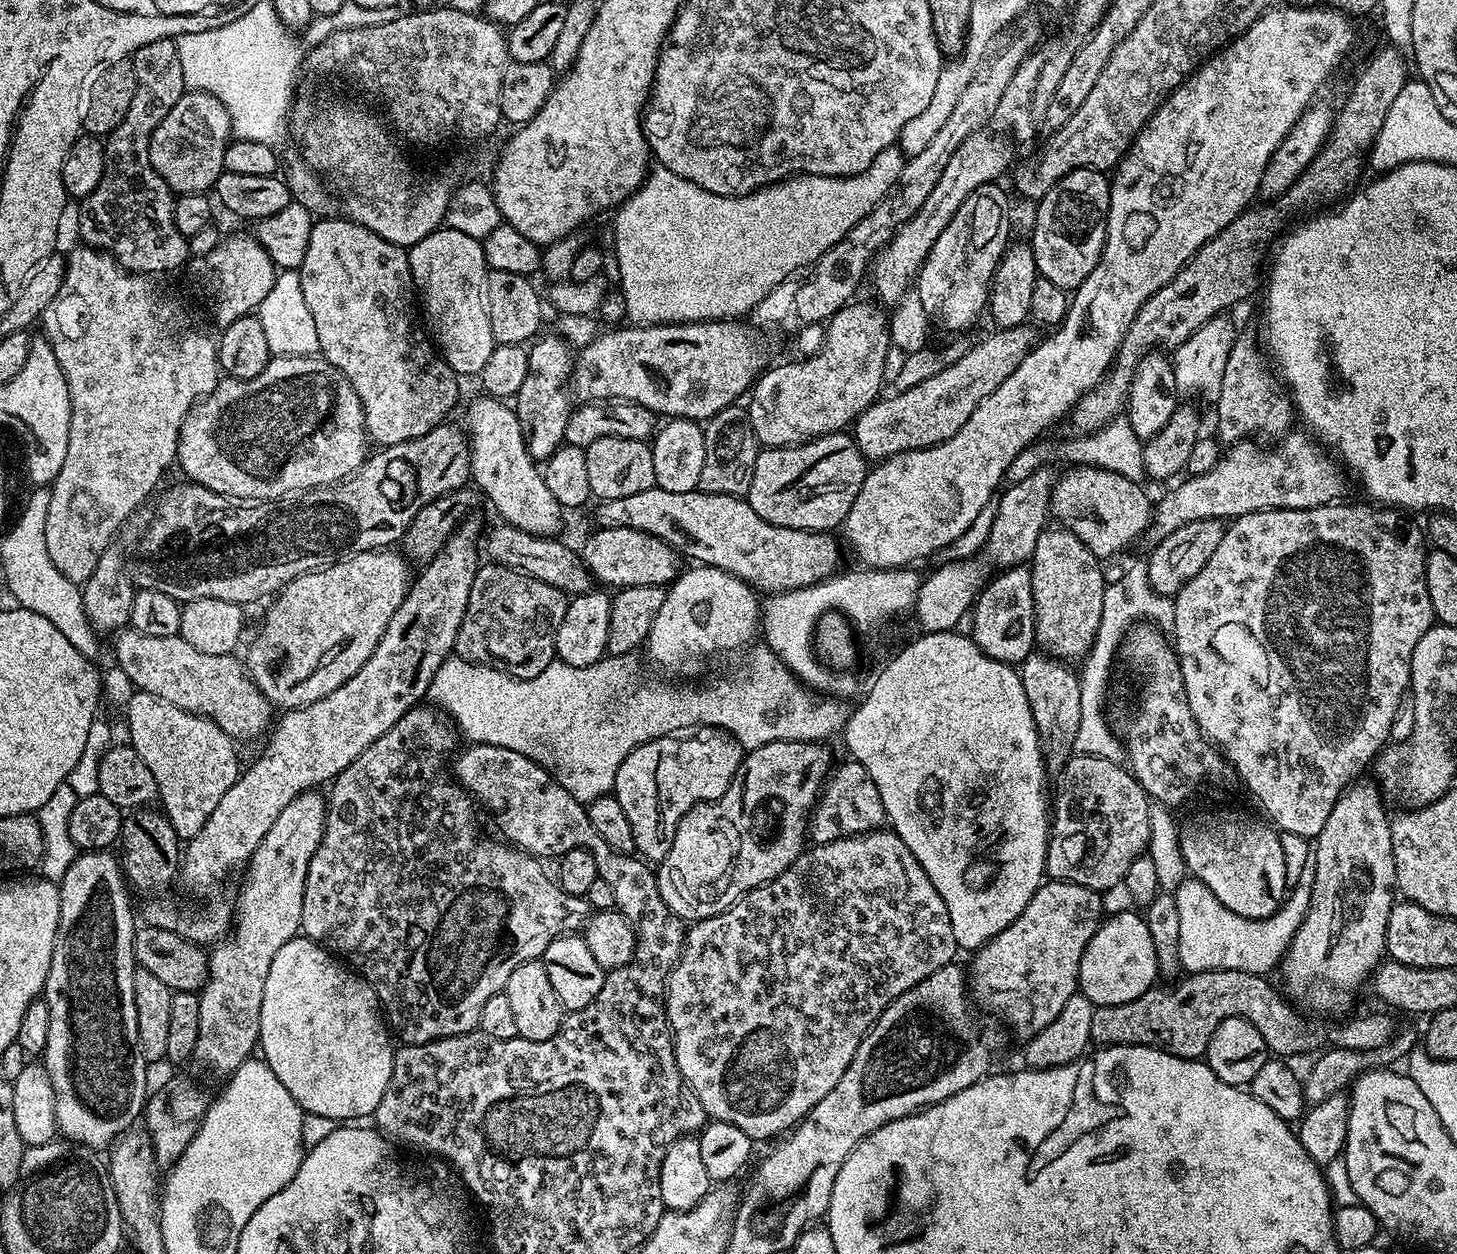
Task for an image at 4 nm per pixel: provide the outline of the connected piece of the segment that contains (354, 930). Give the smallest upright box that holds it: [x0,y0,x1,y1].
[300,706,590,1044]

